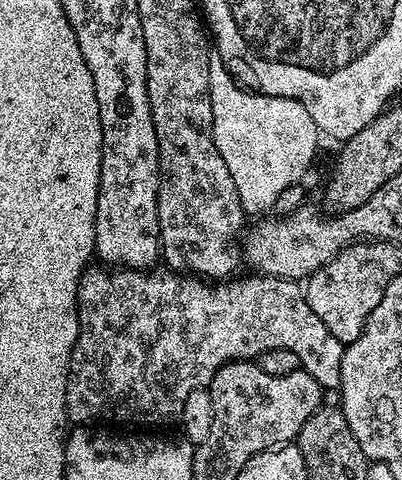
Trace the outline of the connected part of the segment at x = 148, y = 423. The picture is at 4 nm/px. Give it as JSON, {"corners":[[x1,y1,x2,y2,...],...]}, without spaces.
{"corners":[[102,266,98,267,95,271,95,275,87,275,87,279,83,279,83,312,79,314,83,318,83,335,77,333,76,345,72,349,70,371,68,373,67,392,65,393,65,401,67,402,67,418,72,424,75,425,87,425,92,421,99,421,95,419,104,419,104,424,107,425,119,425,115,423,136,423,136,428,139,429,159,429,162,423,175,423,178,420,181,409,185,409,185,400,189,397,189,393,193,393,193,389,201,389,202,387,210,388,213,377,224,367,227,363,232,361,251,361,261,354,263,351,269,349,289,349,289,353,297,353,297,361,300,368,304,371,308,371,309,374,319,382,320,387,324,389,338,388,341,381,341,357,343,356,344,343,337,341,337,337,333,337,333,333,329,333,329,329,325,329,325,321,321,321,321,317,317,317,317,313,313,313,313,309,309,309,309,301,307,300,304,288,300,286,296,280,293,279,278,279,272,275,261,275,258,273,248,274,248,279,239,279,240,277,232,278,230,281,219,281,212,285,210,282,204,281,199,277,188,277,183,273,176,273,170,269,144,269,141,271,132,271,130,269,104,269]]}

